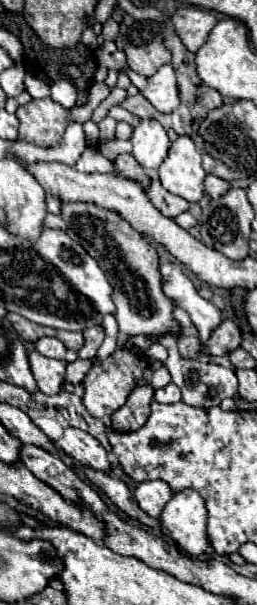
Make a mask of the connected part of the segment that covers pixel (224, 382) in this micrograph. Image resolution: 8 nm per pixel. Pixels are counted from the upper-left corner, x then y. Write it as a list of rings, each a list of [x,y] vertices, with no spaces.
[[[138,335],[130,338],[126,345],[130,350],[144,353],[155,342],[162,342],[162,346],[166,346],[166,350],[168,350],[168,360],[164,362],[164,366],[170,370],[172,382],[182,390],[184,404],[198,406],[198,408],[210,408],[210,406],[218,406],[224,398],[232,398],[236,394],[238,380],[234,376],[234,370],[228,370],[228,368],[212,364],[212,362],[198,362],[198,360],[182,358],[180,352],[176,350],[176,340],[172,340],[172,336],[152,340],[147,336]]]

